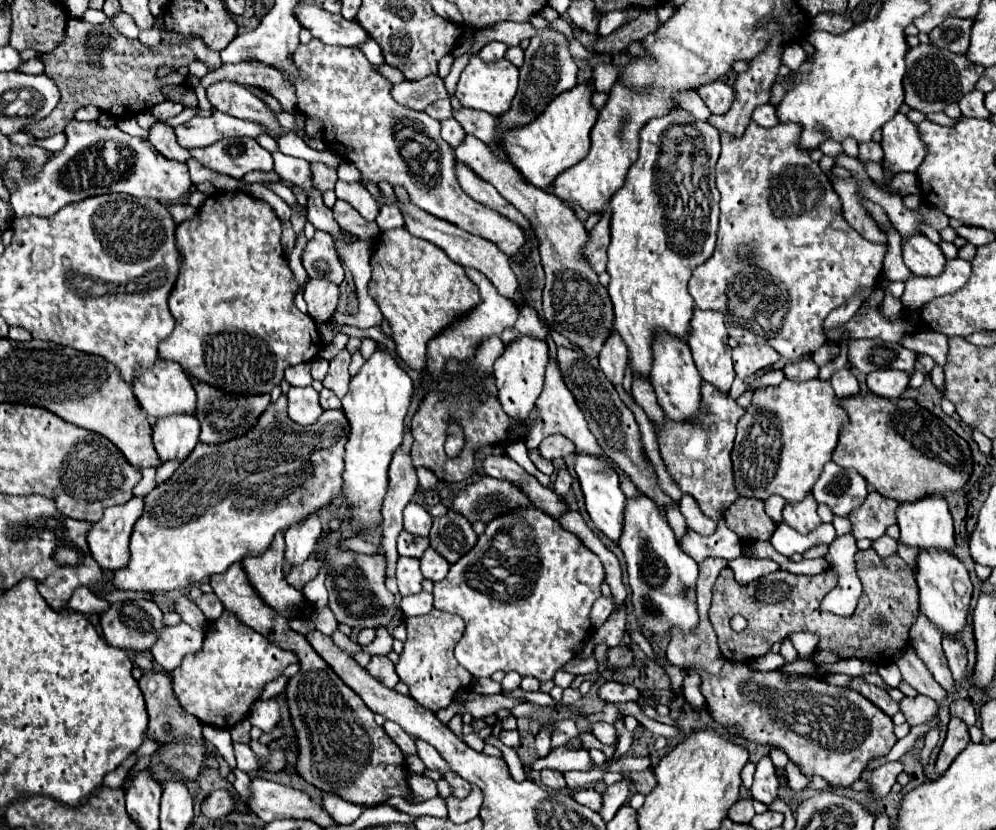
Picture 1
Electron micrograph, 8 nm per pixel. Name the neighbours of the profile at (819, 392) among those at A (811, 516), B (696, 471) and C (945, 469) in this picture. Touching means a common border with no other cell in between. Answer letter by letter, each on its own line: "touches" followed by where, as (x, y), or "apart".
A: touches (800, 499)
B: touches (731, 452)
C: touches (842, 427)

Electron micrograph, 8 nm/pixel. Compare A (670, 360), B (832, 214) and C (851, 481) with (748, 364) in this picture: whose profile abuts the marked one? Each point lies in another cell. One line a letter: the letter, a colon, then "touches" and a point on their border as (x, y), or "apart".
A: apart
B: touches (763, 345)
C: apart

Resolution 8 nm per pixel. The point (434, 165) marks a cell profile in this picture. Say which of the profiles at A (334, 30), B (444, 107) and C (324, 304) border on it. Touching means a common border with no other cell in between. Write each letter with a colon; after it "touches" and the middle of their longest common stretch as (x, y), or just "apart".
A: touches (334, 45)
B: touches (431, 116)
C: apart

